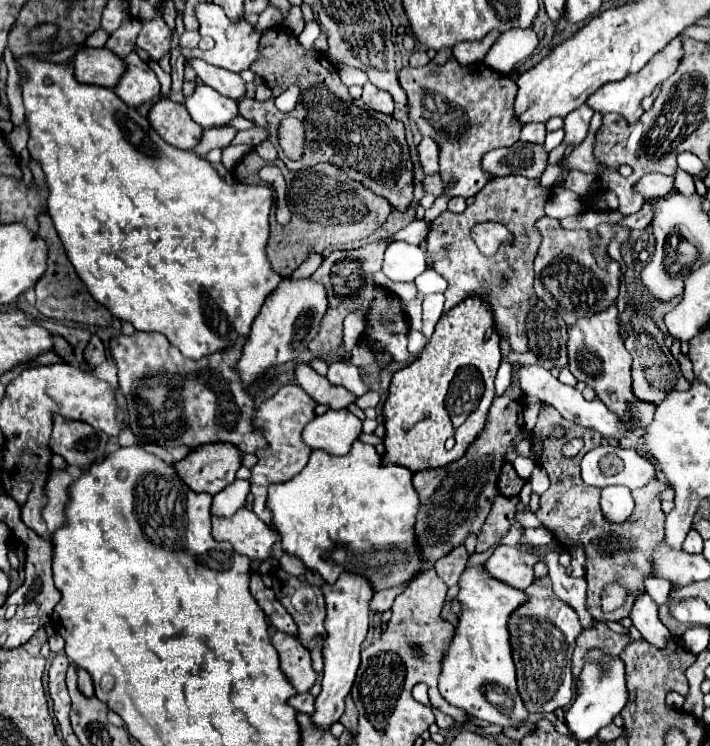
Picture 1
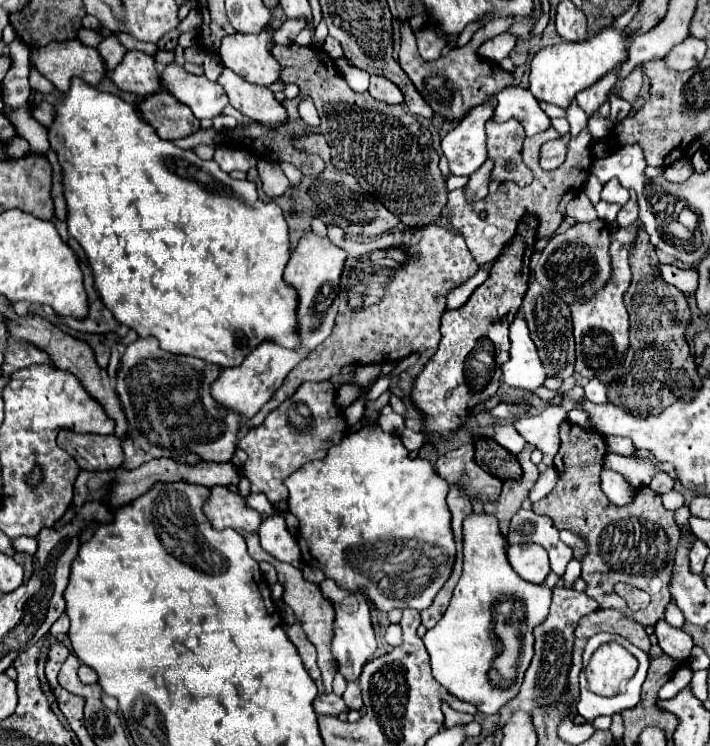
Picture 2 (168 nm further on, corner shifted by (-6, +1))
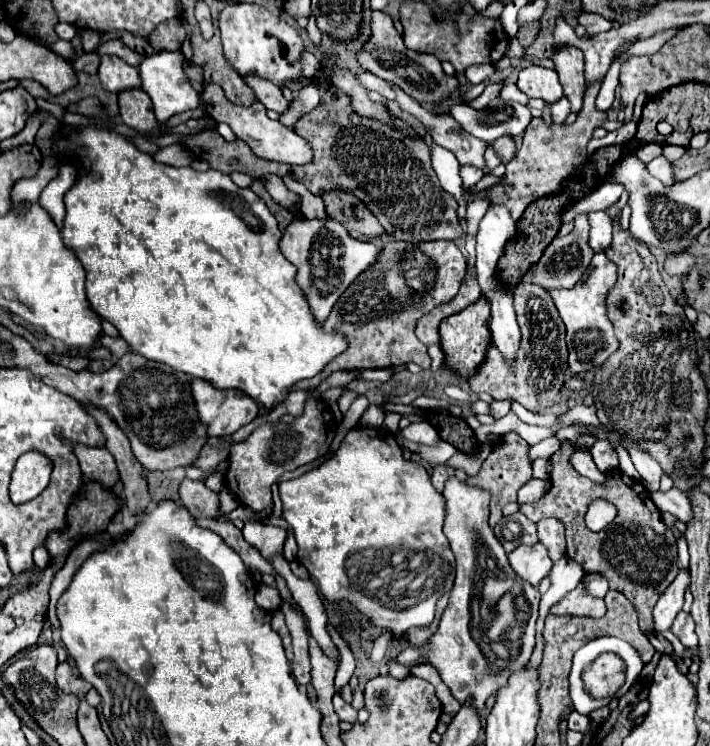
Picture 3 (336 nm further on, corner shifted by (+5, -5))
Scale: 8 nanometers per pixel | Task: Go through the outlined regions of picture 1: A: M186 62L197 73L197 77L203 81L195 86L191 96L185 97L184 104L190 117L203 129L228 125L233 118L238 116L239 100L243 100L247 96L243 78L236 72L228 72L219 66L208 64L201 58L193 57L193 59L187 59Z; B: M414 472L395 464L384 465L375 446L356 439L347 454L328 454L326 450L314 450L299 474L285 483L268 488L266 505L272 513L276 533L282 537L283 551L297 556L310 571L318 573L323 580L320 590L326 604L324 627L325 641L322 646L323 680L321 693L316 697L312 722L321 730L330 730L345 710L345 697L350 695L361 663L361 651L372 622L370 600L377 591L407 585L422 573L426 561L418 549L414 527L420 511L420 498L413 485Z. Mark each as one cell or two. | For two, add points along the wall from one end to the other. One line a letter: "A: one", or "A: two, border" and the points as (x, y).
A: two, border (201, 83), (210, 85), (237, 103)
B: two, border (324, 583), (331, 584), (344, 572), (350, 572), (362, 575), (369, 582), (374, 592)

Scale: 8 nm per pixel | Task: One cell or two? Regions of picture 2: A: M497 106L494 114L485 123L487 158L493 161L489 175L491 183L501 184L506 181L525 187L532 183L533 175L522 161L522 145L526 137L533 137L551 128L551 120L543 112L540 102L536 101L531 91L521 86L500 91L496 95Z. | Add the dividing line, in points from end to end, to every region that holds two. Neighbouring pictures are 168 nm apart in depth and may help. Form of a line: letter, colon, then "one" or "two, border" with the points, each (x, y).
A: two, border (492, 118), (497, 121), (504, 121), (511, 117), (515, 118), (523, 127), (526, 136)

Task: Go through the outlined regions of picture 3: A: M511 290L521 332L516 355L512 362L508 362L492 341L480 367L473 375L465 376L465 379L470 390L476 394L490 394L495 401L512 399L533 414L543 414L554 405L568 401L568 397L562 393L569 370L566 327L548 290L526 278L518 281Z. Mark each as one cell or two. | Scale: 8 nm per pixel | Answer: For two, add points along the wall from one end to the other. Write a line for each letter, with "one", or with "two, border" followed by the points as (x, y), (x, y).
A: one

